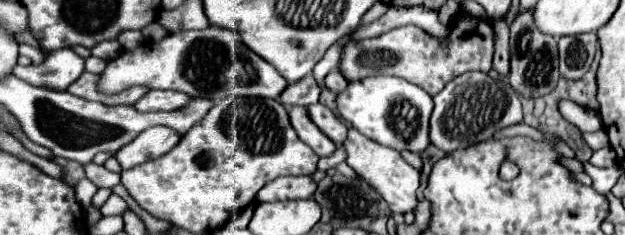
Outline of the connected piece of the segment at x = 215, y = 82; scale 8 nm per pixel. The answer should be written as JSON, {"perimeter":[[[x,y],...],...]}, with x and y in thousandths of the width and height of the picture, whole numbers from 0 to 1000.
{"perimeter":[[[336,106],[330,123],[269,140],[256,174],[230,174],[218,209],[195,217],[189,243],[176,251],[160,336],[160,387],[189,396],[214,362],[234,362],[240,379],[282,379],[304,413],[352,430],[362,404],[413,404],[445,421],[461,345],[429,260],[397,209],[374,132]]]}

